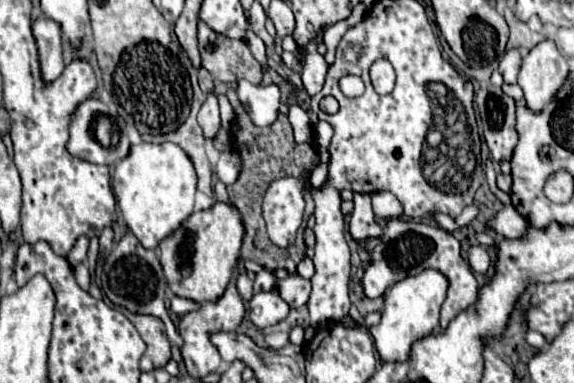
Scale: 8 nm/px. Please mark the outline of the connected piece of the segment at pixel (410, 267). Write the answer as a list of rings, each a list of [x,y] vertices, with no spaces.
[[[398,218],[388,220],[388,226],[384,228],[384,240],[370,238],[368,250],[372,254],[372,264],[366,268],[364,278],[362,278],[364,294],[368,298],[382,296],[398,280],[406,276],[416,276],[426,268],[440,270],[450,280],[448,296],[440,312],[440,328],[446,328],[454,316],[458,316],[478,298],[478,282],[470,266],[460,256],[460,242],[438,226],[430,226],[428,222],[402,222]]]

